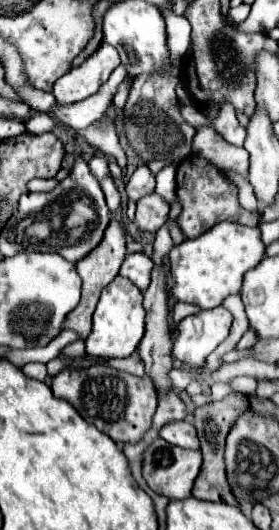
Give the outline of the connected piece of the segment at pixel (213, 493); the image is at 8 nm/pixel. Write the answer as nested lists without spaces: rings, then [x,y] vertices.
[[[230,394],[224,400],[218,402],[210,402],[206,406],[196,408],[194,412],[194,426],[198,430],[198,438],[202,444],[202,456],[204,456],[204,464],[202,470],[194,482],[192,488],[192,496],[198,500],[210,500],[210,502],[224,502],[224,504],[232,504],[236,506],[236,498],[230,492],[230,486],[226,482],[226,470],[224,470],[224,446],[226,446],[226,436],[232,428],[232,422],[246,410],[250,408],[250,400],[242,394]]]

